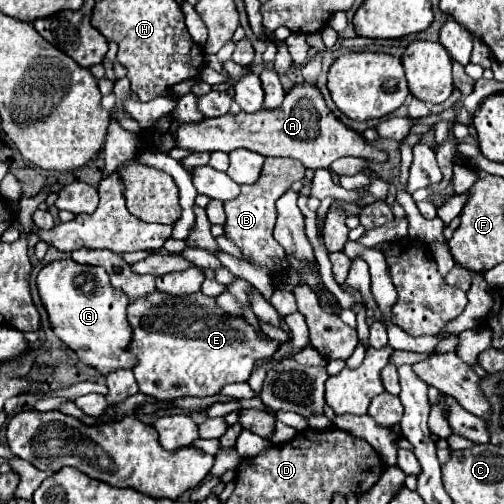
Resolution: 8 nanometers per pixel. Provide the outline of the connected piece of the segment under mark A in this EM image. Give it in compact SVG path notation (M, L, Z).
M298 81L278 109L260 109L256 113L240 111L238 115L226 113L222 117L202 119L200 123L182 123L178 125L178 129L170 129L168 133L174 137L174 143L180 149L230 153L238 147L244 147L264 157L298 159L308 169L328 169L334 159L346 155L386 161L386 153L370 147L360 133L340 123L326 107L318 87L306 81Z

